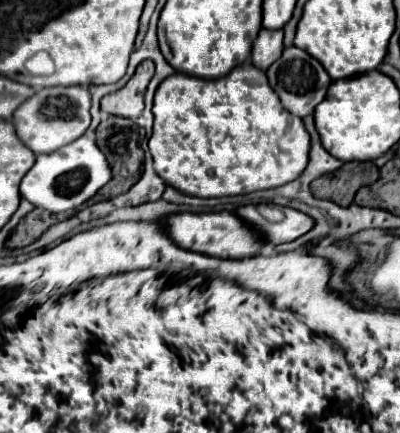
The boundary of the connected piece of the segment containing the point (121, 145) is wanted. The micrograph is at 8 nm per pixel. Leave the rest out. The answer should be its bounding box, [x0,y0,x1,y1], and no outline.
[94,115,144,201]

